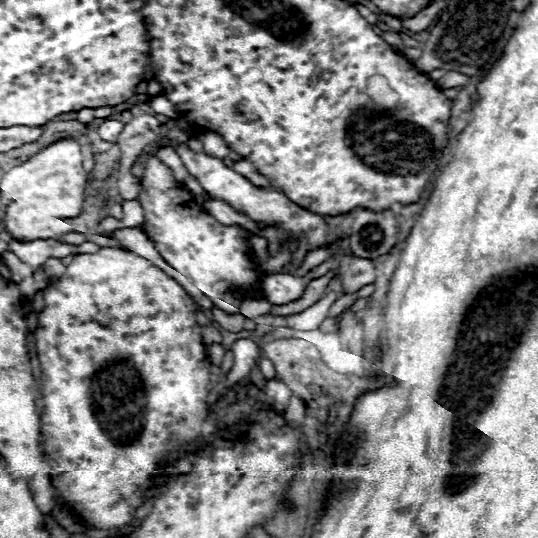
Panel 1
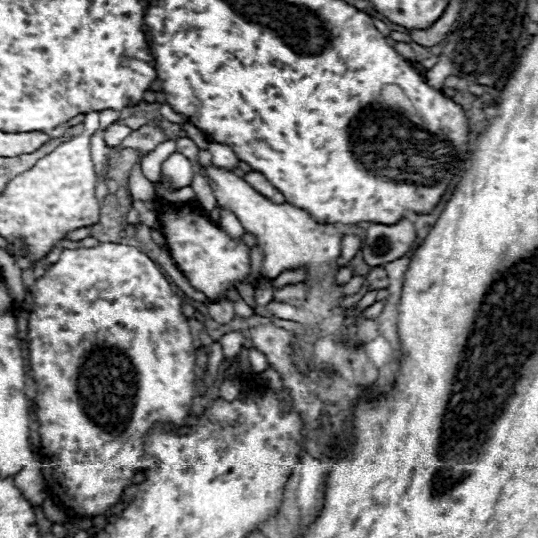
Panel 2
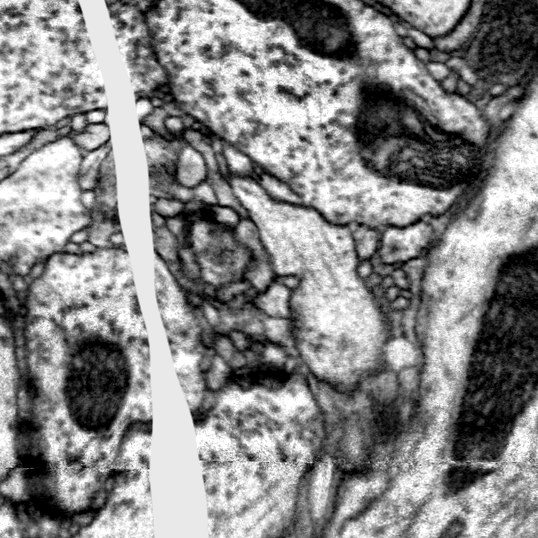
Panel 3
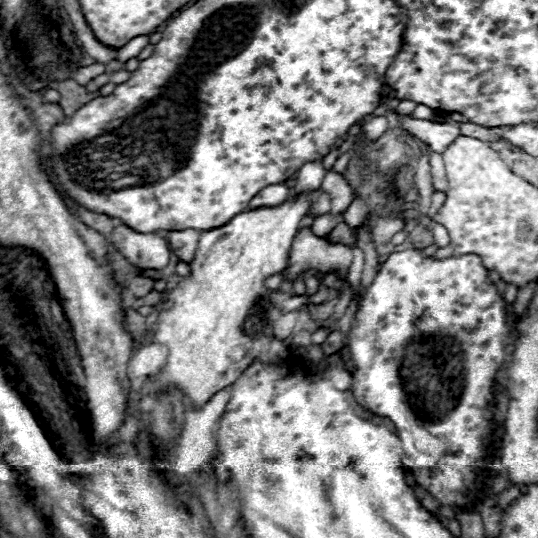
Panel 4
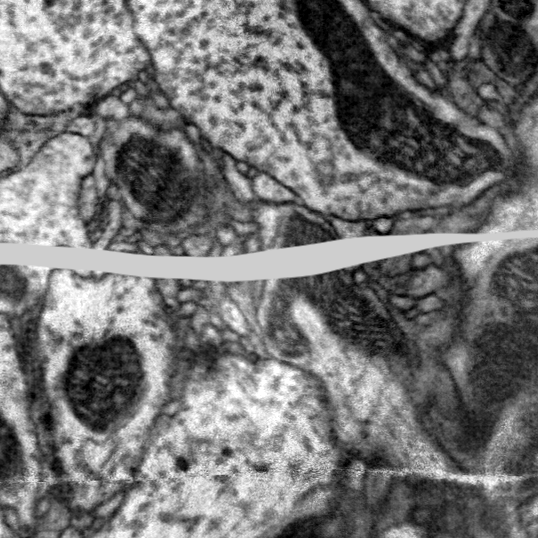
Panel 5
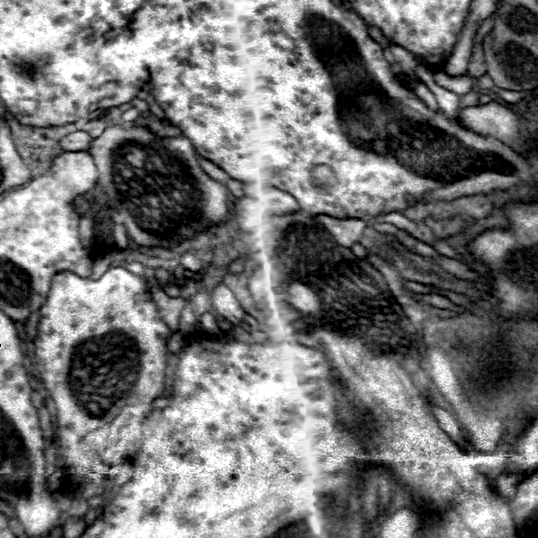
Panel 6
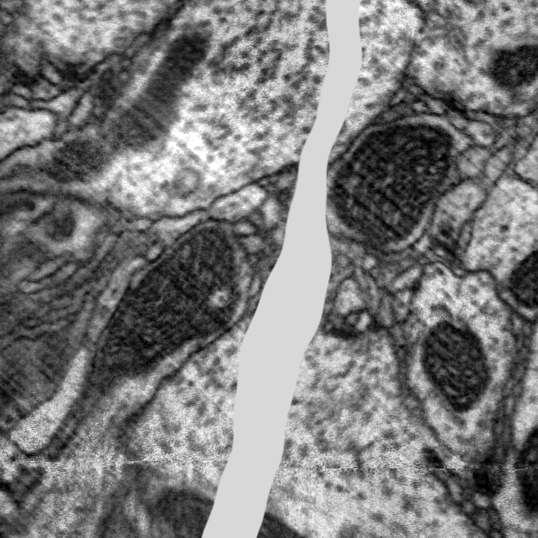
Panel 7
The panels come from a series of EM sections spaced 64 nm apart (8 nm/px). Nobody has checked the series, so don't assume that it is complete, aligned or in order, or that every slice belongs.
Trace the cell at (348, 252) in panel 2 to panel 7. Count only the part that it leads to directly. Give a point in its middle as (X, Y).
(167, 230)

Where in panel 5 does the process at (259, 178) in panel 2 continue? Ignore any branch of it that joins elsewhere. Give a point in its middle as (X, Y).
(266, 189)

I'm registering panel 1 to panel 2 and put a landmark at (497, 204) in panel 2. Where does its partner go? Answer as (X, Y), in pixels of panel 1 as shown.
(487, 198)

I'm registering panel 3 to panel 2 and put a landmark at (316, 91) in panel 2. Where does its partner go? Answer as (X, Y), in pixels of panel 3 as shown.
(331, 88)

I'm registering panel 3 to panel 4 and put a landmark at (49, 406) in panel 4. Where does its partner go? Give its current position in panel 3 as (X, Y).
(504, 403)

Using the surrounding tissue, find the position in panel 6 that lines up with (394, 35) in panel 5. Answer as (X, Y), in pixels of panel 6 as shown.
(393, 50)

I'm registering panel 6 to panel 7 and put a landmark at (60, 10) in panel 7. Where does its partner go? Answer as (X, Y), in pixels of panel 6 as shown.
(444, 8)

